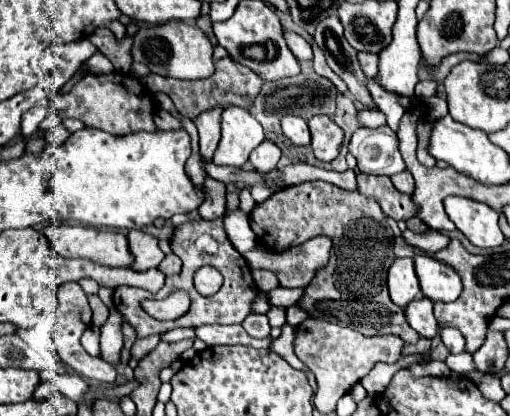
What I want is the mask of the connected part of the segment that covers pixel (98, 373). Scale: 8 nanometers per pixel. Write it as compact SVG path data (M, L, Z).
M67 283L59 289L59 319L55 323L55 335L53 335L53 341L55 341L55 349L61 357L61 361L69 367L73 367L77 373L81 373L83 377L89 377L89 379L97 379L97 381L103 381L103 383L109 383L113 385L115 379L117 379L117 371L111 363L103 361L103 359L97 359L97 357L91 357L79 343L79 337L81 333L91 325L91 307L87 303L87 295L83 293L83 289L77 285L77 283Z

